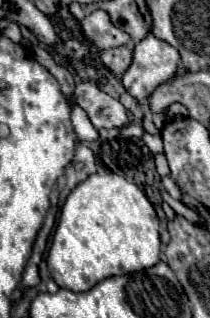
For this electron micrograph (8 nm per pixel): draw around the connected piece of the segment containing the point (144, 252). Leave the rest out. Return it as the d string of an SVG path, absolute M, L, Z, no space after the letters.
M107 170L103 175L99 173L89 175L69 193L59 215L59 225L51 239L51 249L47 253L47 267L53 281L59 287L69 291L89 291L93 285L97 285L107 277L153 267L159 261L159 253L161 253L159 219L153 205L135 183L129 183L127 179Z

